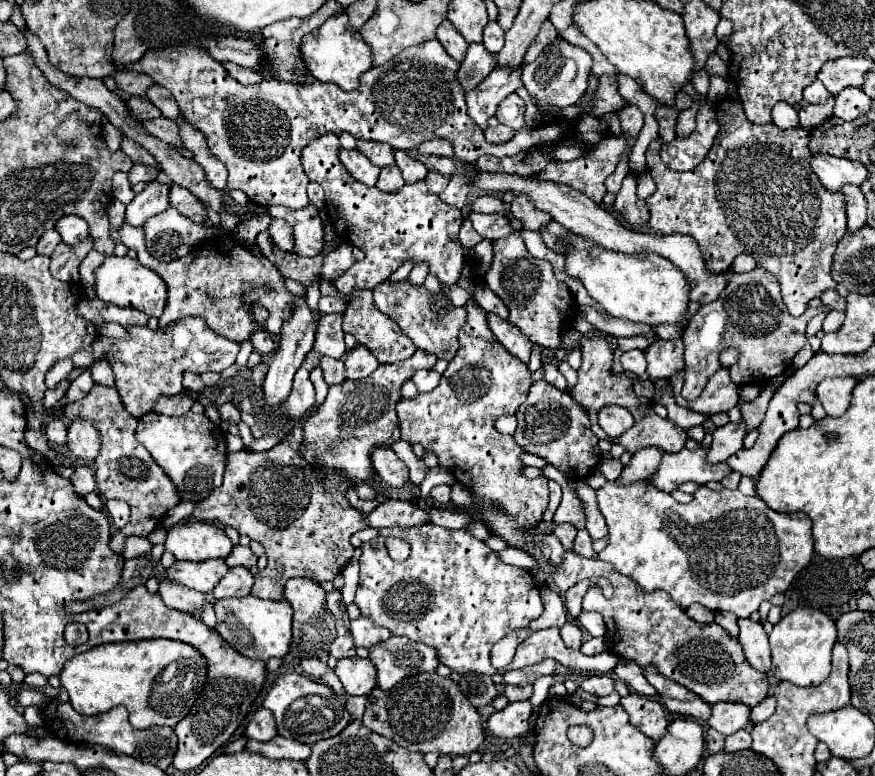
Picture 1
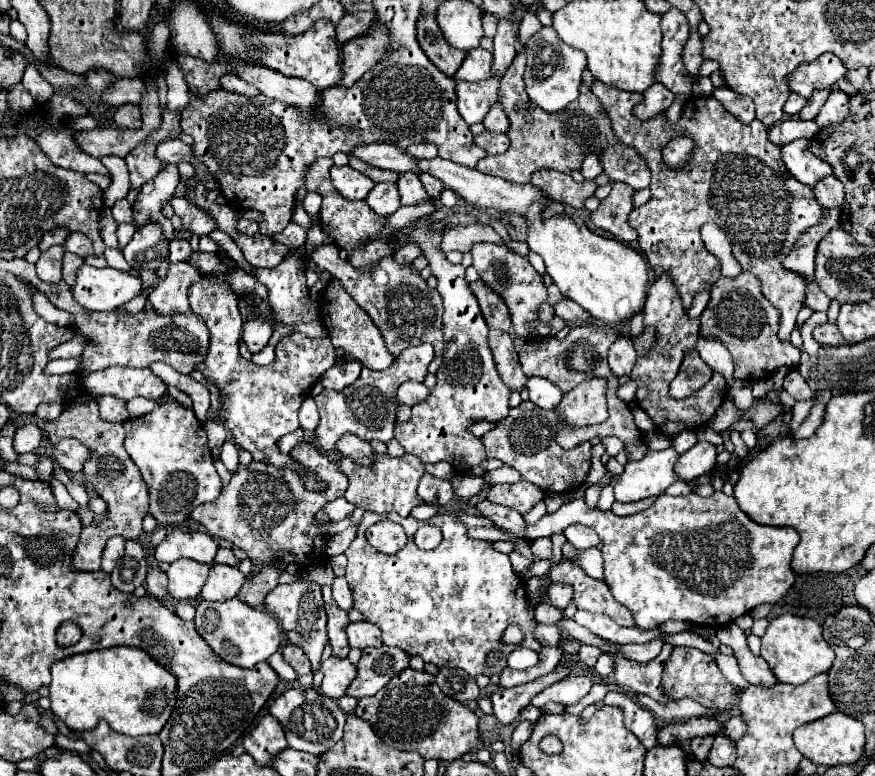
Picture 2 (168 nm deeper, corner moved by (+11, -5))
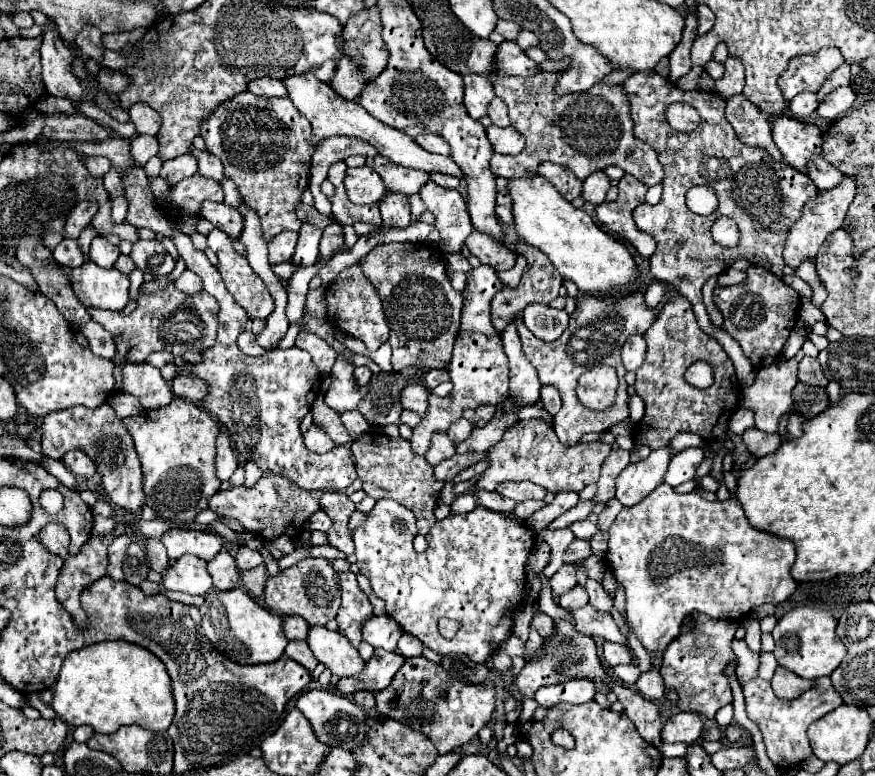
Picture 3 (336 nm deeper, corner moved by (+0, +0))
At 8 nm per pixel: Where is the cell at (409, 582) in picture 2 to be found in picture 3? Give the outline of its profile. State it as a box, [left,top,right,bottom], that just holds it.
[353,499,535,663]

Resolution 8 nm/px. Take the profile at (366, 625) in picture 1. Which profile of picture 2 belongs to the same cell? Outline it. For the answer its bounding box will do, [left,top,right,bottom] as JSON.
[346,622,382,648]

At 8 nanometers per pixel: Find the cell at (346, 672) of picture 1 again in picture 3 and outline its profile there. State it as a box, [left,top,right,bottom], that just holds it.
[307,625,365,677]

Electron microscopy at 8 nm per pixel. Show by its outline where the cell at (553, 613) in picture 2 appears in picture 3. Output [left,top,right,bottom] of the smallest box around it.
[559,585,589,609]

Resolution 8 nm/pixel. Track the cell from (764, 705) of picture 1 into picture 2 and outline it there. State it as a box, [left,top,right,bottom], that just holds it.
[724,714,746,740]

